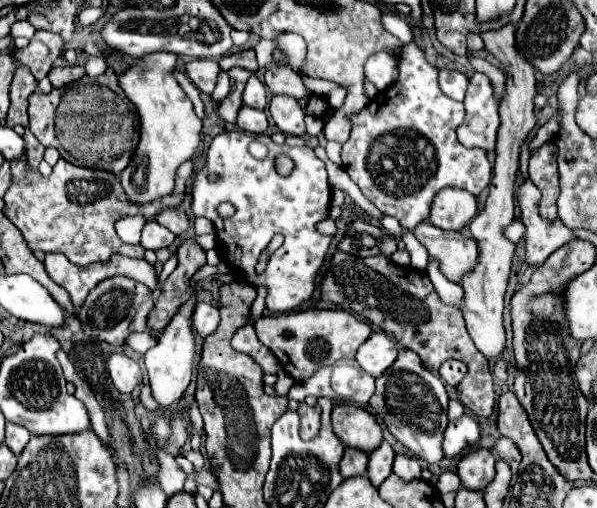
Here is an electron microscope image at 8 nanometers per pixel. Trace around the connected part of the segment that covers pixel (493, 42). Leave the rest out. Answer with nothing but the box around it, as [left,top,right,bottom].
[461,24,537,358]

